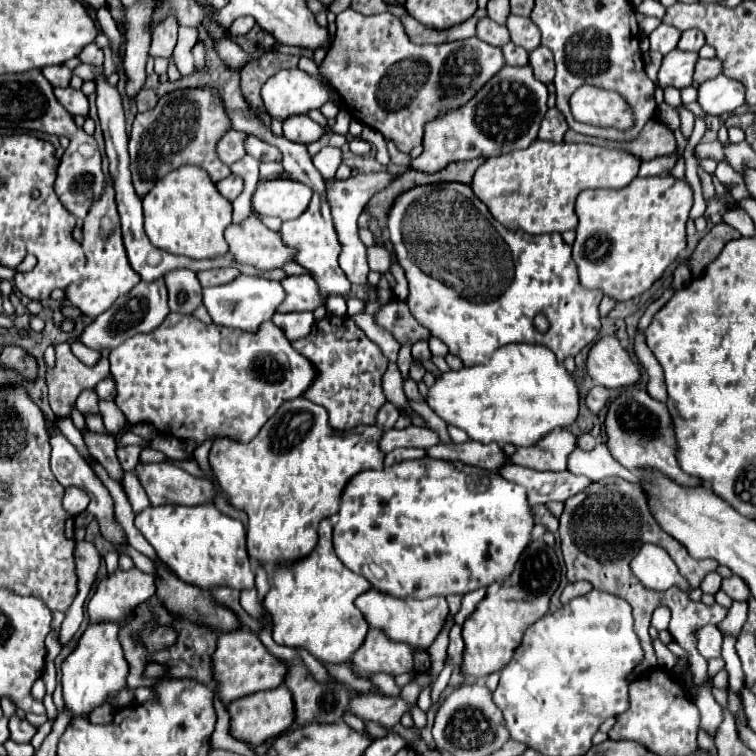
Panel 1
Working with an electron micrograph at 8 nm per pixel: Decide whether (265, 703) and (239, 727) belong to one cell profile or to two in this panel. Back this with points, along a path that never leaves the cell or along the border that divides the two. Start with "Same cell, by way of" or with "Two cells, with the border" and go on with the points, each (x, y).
Same cell, by way of (255, 717)

